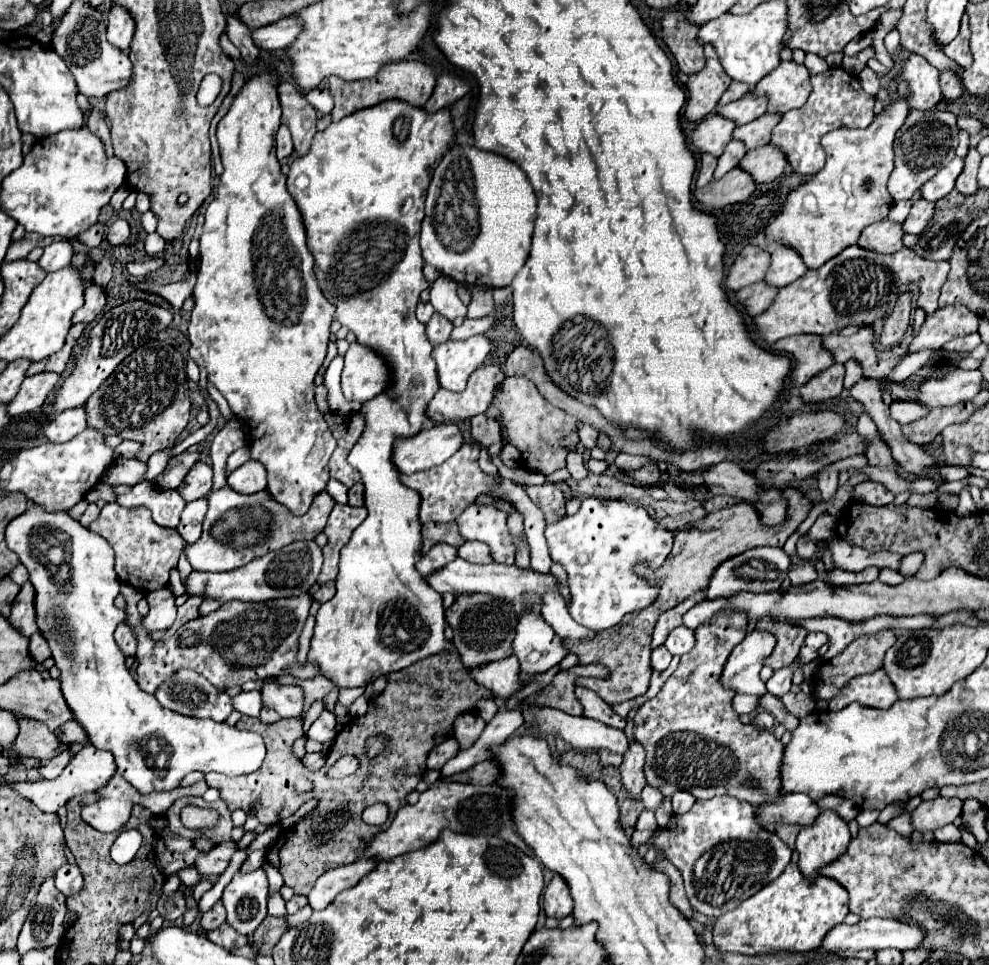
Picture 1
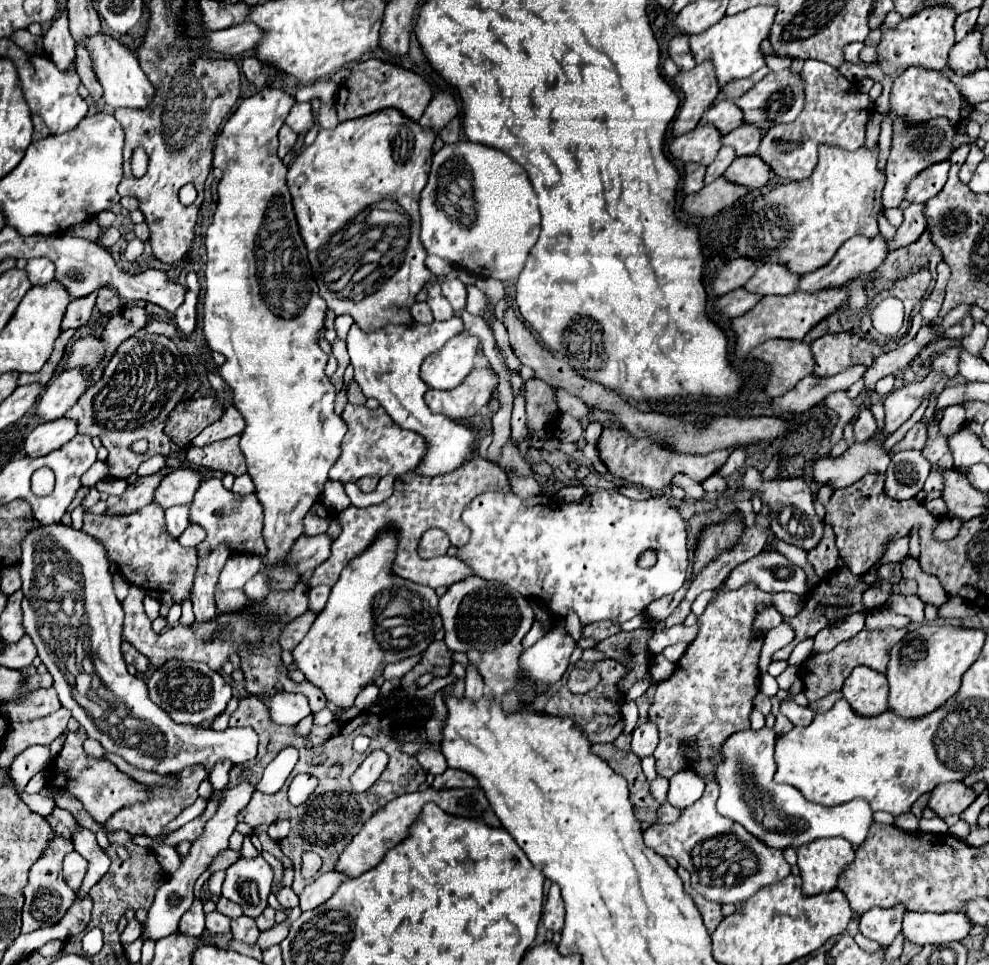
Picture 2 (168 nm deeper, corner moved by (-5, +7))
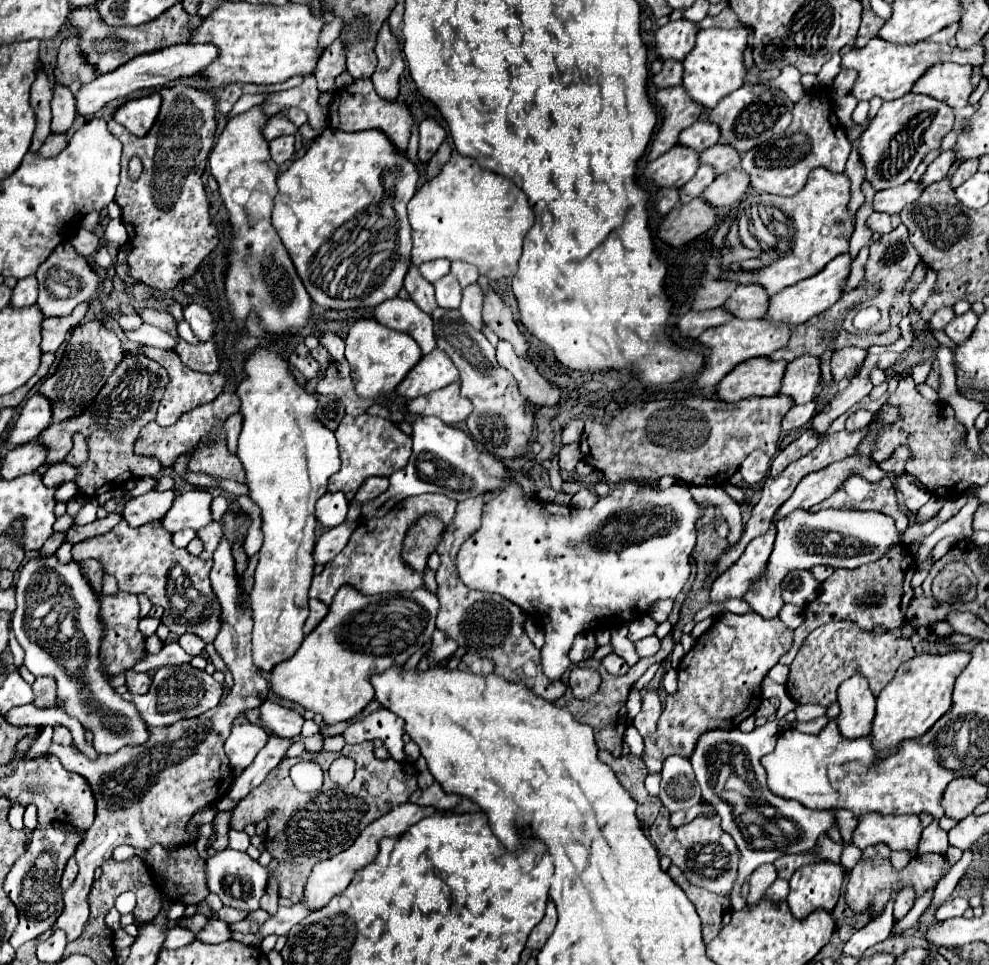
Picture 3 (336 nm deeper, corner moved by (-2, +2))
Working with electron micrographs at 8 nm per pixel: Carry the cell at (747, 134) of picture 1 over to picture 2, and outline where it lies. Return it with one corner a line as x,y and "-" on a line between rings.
743,124
723,136
723,146
733,146
737,156
755,154
761,144
763,132
755,124

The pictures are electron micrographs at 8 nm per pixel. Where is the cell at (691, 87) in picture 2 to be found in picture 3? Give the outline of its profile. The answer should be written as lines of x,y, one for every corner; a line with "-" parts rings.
682,85
672,89
660,89
656,93
656,105
662,109
662,125
652,141
648,161
654,161
656,157
664,155
670,147
674,147
680,131
698,121
704,111
700,109
700,105
692,103
692,99
684,93

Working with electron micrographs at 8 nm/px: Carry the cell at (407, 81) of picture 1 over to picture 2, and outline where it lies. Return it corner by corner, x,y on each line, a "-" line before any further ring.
369,58
363,62
357,62
351,68
351,76
349,80
341,86
339,90
339,100
337,100
337,114
339,120
349,120
349,118
359,118
359,116
367,116
373,114
377,110
383,108
397,108
401,110
405,116
419,120
421,114
425,112
427,104
433,98
433,90
429,86
429,82
425,78
421,78
419,74
405,70
393,62
385,62
385,60
377,60
377,58

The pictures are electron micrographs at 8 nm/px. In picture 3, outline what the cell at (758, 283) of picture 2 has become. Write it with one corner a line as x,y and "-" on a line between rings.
738,285
722,307
738,319
758,319
768,309
768,295
760,285

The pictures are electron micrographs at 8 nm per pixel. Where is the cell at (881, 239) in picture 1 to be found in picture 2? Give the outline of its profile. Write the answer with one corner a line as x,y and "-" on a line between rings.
857,234
839,248
839,252
827,266
805,274
799,282
799,290
817,292
827,286
847,284
855,276
865,276
867,272
873,272
879,264
885,262
887,256
889,240
883,234
877,234
875,238

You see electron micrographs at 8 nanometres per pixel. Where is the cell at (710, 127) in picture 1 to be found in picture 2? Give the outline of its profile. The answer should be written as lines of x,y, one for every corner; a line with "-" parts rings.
699,124
695,130
677,136
671,144
671,154
683,162
711,164
721,148
723,134
711,124

